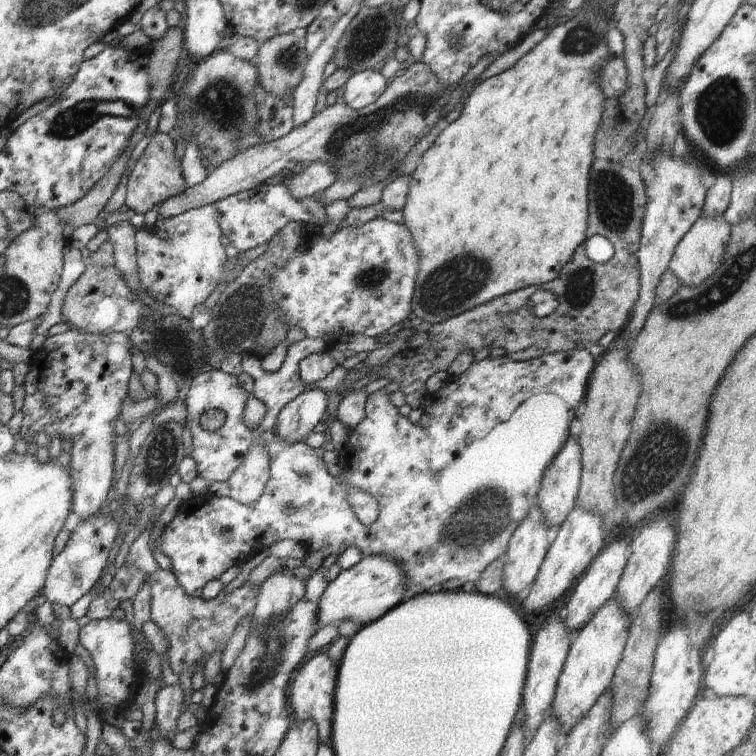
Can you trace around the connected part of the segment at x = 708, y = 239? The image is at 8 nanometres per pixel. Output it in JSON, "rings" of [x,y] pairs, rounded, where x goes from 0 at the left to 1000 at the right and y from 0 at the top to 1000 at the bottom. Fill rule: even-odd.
{"rings":[[[927,286],[894,325],[885,348],[885,357],[889,357],[889,361],[905,378],[926,378],[931,370],[939,368],[952,354],[955,341],[963,331],[966,307],[967,299],[955,286],[947,286],[947,288]]]}

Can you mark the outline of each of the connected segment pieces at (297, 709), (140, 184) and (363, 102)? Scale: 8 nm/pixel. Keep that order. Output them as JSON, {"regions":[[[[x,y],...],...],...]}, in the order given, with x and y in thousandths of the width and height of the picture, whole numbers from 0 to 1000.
{"regions":[[[[430,858],[409,866],[386,893],[382,926],[389,939],[388,951],[394,955],[413,952],[419,959],[422,984],[435,984],[439,974],[439,944],[442,944],[442,913],[448,878],[434,868]]],[[[204,176],[190,204],[185,206],[169,235],[164,274],[175,282],[193,283],[204,272],[247,251],[241,230],[241,214],[231,206],[231,188],[218,176]]],[[[501,90],[467,97],[455,114],[455,127],[450,131],[464,146],[478,146],[497,135],[508,123],[513,106]]]]}

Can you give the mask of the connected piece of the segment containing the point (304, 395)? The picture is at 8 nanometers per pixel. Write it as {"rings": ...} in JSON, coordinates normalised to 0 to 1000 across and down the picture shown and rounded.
{"rings":[[[405,513],[369,548],[362,571],[376,587],[394,587],[415,573],[434,546],[435,524],[425,516]]]}

